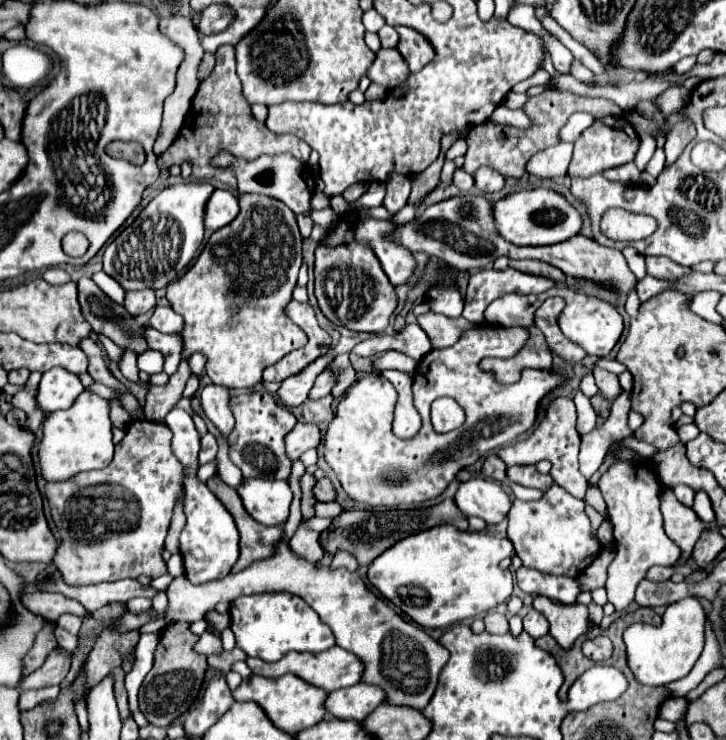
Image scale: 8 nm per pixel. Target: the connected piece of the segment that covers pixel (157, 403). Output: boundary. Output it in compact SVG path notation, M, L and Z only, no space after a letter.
M182 359L178 371L170 377L170 381L164 387L152 385L148 389L146 405L144 405L144 415L146 415L148 421L160 421L160 423L164 421L164 417L180 401L188 377L190 377L190 367L188 367L188 361Z

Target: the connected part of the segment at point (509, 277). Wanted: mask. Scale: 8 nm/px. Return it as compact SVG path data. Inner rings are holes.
M506 267L504 271L486 269L470 277L466 297L464 297L464 317L468 321L482 321L484 309L498 297L506 293L542 293L550 287L556 287L562 283L556 283L552 279L540 277L540 275L528 275L520 273L512 267Z

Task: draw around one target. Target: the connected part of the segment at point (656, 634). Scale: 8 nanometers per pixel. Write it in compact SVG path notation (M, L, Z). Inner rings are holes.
M682 599L666 607L660 627L632 623L624 631L624 645L628 667L634 673L636 681L640 685L662 687L686 677L704 647L704 619L706 615L698 599Z

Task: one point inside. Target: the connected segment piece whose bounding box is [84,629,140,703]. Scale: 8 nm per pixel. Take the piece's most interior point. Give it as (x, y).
(105, 659)

